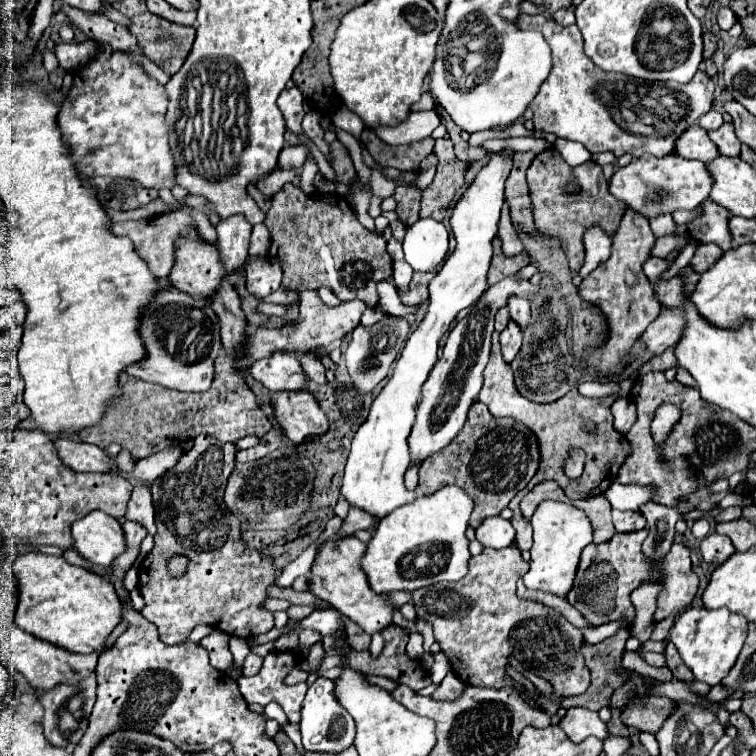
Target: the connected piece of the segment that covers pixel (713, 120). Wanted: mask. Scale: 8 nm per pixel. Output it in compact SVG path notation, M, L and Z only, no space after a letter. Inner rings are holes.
M710 110L708 114L704 114L698 122L704 130L718 130L718 126L722 124L722 114L716 110Z

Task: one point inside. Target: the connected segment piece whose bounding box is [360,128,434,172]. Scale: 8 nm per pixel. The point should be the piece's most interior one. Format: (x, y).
(407, 157)

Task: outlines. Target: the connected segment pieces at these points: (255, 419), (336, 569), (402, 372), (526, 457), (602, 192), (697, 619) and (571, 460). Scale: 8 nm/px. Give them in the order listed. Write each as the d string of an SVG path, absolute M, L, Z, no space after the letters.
M224 352L216 358L216 376L212 388L204 394L168 390L164 386L132 378L130 374L122 374L122 398L106 412L98 426L86 428L86 432L82 430L78 438L100 448L106 448L110 442L118 442L122 448L130 450L134 460L142 460L168 446L178 446L196 438L198 434L210 434L222 442L236 442L244 436L262 438L272 428L270 416L260 408L254 392L248 388L248 384L244 384L244 378L234 370L232 364L234 360L230 360L230 356Z
M356 536L328 540L318 550L312 572L308 574L310 592L314 596L318 596L320 600L328 602L330 606L334 606L338 612L348 616L358 626L362 626L364 632L376 634L376 632L384 632L384 628L388 628L392 624L392 614L394 614L396 606L388 600L388 596L378 596L370 588L366 574L362 572L362 556L364 554L366 554L366 544L360 542Z
M512 150L492 154L488 164L470 184L470 188L458 198L448 220L450 232L456 238L456 250L446 258L446 262L430 282L430 304L426 318L408 338L402 354L396 360L394 374L388 378L386 388L380 392L370 408L368 420L358 428L352 440L340 492L350 508L368 512L376 520L386 518L396 506L402 506L416 498L414 491L406 490L404 486L404 472L410 466L408 436L414 424L420 388L438 360L440 338L448 332L456 314L472 306L488 286L486 276L492 260L492 240L498 234L500 210L504 204L504 186L512 170L512 156Z
M474 402L468 420L458 436L440 452L422 462L418 494L432 494L448 484L460 486L472 496L476 508L470 516L470 526L476 528L488 516L498 516L508 502L526 488L540 466L538 438L530 428L512 418L494 418L482 402Z
M548 148L534 158L534 162L528 168L526 182L530 188L532 206L534 206L536 228L546 238L558 238L562 242L570 270L576 274L580 266L584 264L582 234L586 232L586 228L600 226L608 234L614 234L626 210L626 204L610 196L608 182L604 180L604 174L602 174L602 166L590 160L572 168L564 162L564 158L560 156L556 148Z
M688 606L676 618L668 640L676 646L676 650L682 656L682 662L692 670L694 678L698 682L714 686L720 684L726 672L730 672L730 668L736 664L738 652L742 650L742 644L746 640L746 632L748 632L748 620L742 614L730 612L728 608L708 610L708 608Z
M572 448L568 452L568 458L564 460L564 472L566 472L566 476L572 478L572 480L578 478L582 474L582 470L584 470L584 460L586 460L586 454L582 450L578 450L578 448Z

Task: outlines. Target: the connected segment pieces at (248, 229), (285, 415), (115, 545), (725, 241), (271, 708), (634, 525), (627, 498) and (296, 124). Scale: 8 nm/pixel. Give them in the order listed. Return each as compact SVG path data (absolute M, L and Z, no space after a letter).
M230 216L220 220L216 226L218 232L218 250L226 272L234 272L234 268L244 266L248 258L248 240L252 234L252 224L244 220L244 216Z
M270 392L274 418L294 444L328 432L328 416L310 392Z
M94 510L86 518L74 522L72 536L78 554L104 568L110 568L116 556L126 550L122 524L100 510Z
M708 198L700 206L700 214L688 222L688 232L696 242L716 242L726 252L732 244L728 220L730 212Z
M270 702L264 707L264 714L268 719L274 719L278 724L286 724L286 714L281 706L276 702Z
M612 510L612 518L614 518L616 532L636 532L636 530L646 528L646 520L642 518L640 512L620 512L620 510Z
M614 482L606 492L610 506L622 508L622 510L636 510L640 504L646 504L648 500L652 500L650 496L652 496L650 488L642 488L638 484L624 486L624 484L618 484L618 482Z
M296 86L290 88L290 90L284 90L280 94L280 98L278 98L278 108L282 110L282 116L286 120L286 126L294 134L300 134L302 132L302 118L306 114L302 92Z

